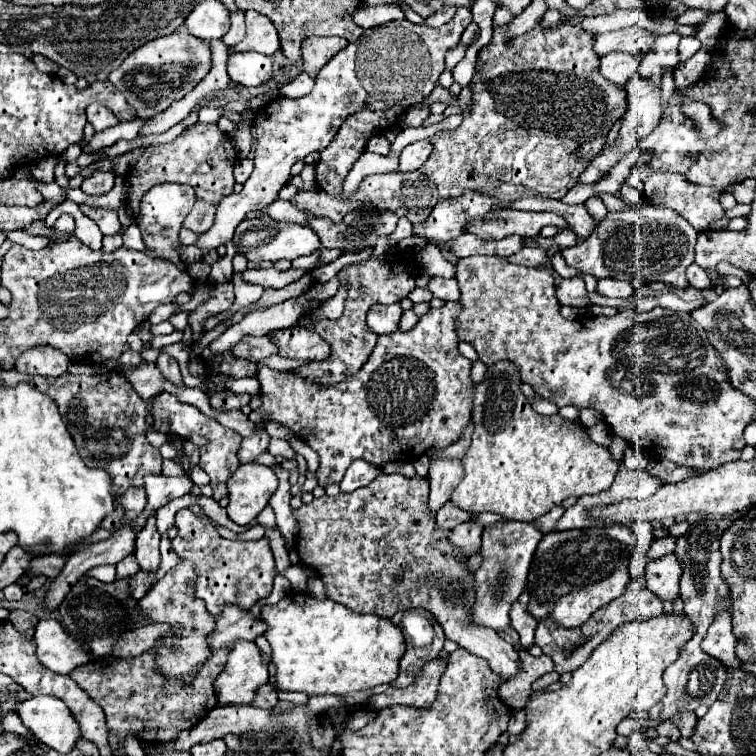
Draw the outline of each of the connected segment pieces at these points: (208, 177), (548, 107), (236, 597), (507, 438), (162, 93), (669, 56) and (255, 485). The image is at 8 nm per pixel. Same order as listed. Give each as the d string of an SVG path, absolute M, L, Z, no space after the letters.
M193 124L187 128L179 138L175 138L171 144L163 146L149 146L145 154L139 158L139 162L133 166L133 170L127 176L127 182L131 184L127 192L127 204L131 210L137 214L139 212L139 202L147 190L151 190L157 184L163 182L177 182L177 184L189 184L195 190L197 204L193 210L187 214L183 226L201 234L207 232L213 226L215 212L219 206L219 200L233 194L233 166L239 160L233 140L223 134L217 124Z
M543 20L517 38L507 36L509 26L493 28L491 42L479 50L473 74L471 110L457 130L441 130L429 138L433 150L419 168L421 174L435 182L441 198L459 198L459 194L471 190L495 194L495 198L501 200L529 196L561 200L579 182L579 174L591 164L591 158L603 150L615 120L625 114L627 90L607 82L599 74L599 56L593 50L593 34L567 22L561 22L555 28L541 28L541 22Z
M187 508L177 512L175 524L179 528L179 534L171 542L173 550L177 556L193 562L197 574L195 596L207 604L207 610L213 616L219 616L225 604L237 604L243 610L249 610L257 600L271 594L277 570L267 538L261 538L257 542L225 540L219 536L211 520L201 520Z
M507 360L497 362L491 366L491 372L493 372L491 378L485 378L481 384L475 386L471 410L475 434L469 452L463 458L465 478L451 496L451 500L461 510L467 510L471 514L497 512L509 520L533 522L569 496L581 498L583 494L599 494L611 486L615 474L619 472L619 462L611 456L607 448L595 444L581 424L577 426L575 422L561 418L559 414L555 416L537 414L527 404L523 392L519 390L521 378L513 362Z
M175 32L157 40L147 42L133 54L129 54L123 64L115 70L115 88L127 96L127 104L135 108L135 118L147 120L171 106L171 102L181 100L191 92L211 70L211 50L209 42L195 38L187 32Z
M679 32L657 36L651 52L639 62L639 74L651 80L651 84L655 82L657 89L662 87L663 68L675 68L679 64L679 40Z
M249 462L229 478L227 514L235 524L249 524L267 506L277 488L277 476L269 466Z

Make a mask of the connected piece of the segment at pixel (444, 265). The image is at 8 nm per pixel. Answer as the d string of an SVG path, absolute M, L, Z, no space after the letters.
M429 244L421 250L419 264L421 264L423 272L427 272L429 276L455 278L455 266L451 262L447 262L447 258L443 258L441 250L437 250L437 246L433 246L433 244Z

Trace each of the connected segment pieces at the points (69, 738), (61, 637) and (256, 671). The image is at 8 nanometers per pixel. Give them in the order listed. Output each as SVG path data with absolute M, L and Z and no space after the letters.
M33 696L31 700L25 700L21 702L19 706L19 716L23 720L23 724L27 728L33 730L33 734L43 742L47 744L49 748L53 750L59 750L59 752L67 752L67 750L73 750L75 748L75 742L81 738L81 728L75 720L75 716L71 714L71 710L67 708L67 704L55 696Z
M41 620L35 628L39 662L57 674L71 674L75 666L87 664L91 654L75 642L57 620Z
M235 642L225 668L215 678L217 702L221 706L251 704L263 684L267 684L267 658L255 642Z

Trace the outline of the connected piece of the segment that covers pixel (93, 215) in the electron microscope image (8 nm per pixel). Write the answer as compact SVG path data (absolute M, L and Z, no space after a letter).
M79 204L79 210L89 216L97 226L99 230L103 232L103 235L113 235L117 232L121 232L121 224L119 224L119 218L117 218L117 210L105 210L105 208L91 208L87 204Z

